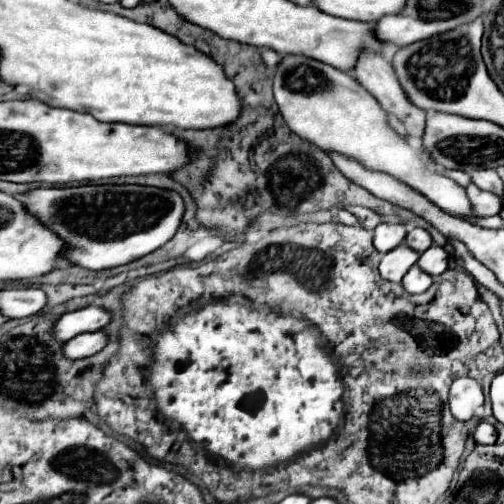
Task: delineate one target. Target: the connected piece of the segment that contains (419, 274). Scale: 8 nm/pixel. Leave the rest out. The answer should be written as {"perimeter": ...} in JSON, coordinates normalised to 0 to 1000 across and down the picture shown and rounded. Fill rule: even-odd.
{"perimeter":[[[819,526],[819,534],[808,538],[808,546],[796,558],[796,565],[804,569],[808,581],[839,581],[855,569],[855,562],[859,562],[859,554],[843,538],[835,538],[827,526]]]}

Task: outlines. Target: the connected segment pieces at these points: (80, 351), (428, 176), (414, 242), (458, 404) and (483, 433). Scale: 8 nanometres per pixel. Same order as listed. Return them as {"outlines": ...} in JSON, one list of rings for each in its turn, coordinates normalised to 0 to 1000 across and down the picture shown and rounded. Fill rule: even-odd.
{"outlines":[[[[196,653],[185,661],[161,661],[149,673],[137,673],[129,681],[129,704],[137,704],[137,712],[161,712],[161,708],[177,708],[196,700],[208,685],[212,685],[212,657]]],[[[562,109],[542,153],[542,188],[565,244],[597,276],[625,284],[641,300],[704,312],[724,323],[724,331],[796,355],[891,427],[938,431],[923,375],[907,371],[895,355],[875,351],[851,323],[843,323],[835,315],[839,296],[815,292],[808,276],[772,248],[772,232],[748,196],[740,196],[740,188],[732,188],[692,145],[601,109]]],[[[815,454],[808,462],[808,470],[804,470],[804,486],[823,494],[827,502],[839,502],[839,498],[847,498],[859,486],[859,474],[855,474],[855,466],[843,454]]],[[[935,748],[903,752],[891,780],[895,819],[911,835],[931,835],[946,808],[958,804],[958,776],[954,764]]],[[[954,835],[942,855],[938,855],[938,867],[946,879],[982,879],[986,875],[986,851],[966,839],[966,835]]]]}

